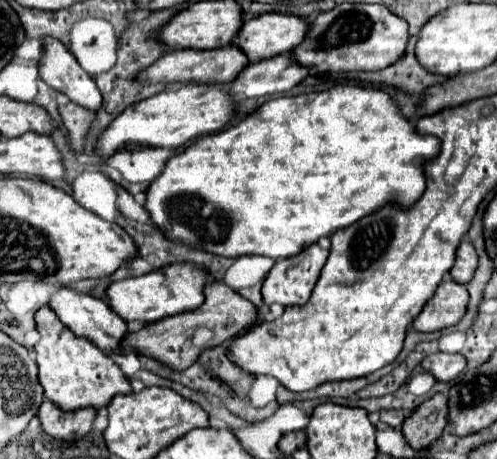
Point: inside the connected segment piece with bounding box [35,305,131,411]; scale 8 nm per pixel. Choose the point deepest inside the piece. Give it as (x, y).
(74, 373)

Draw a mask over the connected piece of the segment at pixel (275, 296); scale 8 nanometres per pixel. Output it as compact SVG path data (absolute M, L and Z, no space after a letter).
M317 243L315 245L309 245L307 249L303 249L299 255L293 255L293 257L287 257L287 259L281 259L273 265L273 269L269 271L265 283L263 283L263 289L261 289L261 295L263 295L263 301L267 305L271 303L279 303L283 307L291 307L291 305L305 305L311 297L311 291L319 279L319 273L327 261L327 255L329 251L321 249Z

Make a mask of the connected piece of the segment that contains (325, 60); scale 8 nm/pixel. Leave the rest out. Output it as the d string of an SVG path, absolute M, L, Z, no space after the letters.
M345 3L327 13L319 13L309 27L303 43L293 49L293 59L317 73L337 71L379 71L389 67L409 43L407 21L395 17L385 5Z

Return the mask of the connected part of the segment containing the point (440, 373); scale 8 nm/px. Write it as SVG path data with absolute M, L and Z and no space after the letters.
M435 353L421 365L423 369L429 369L437 381L453 381L465 369L465 357L461 357L461 353Z

